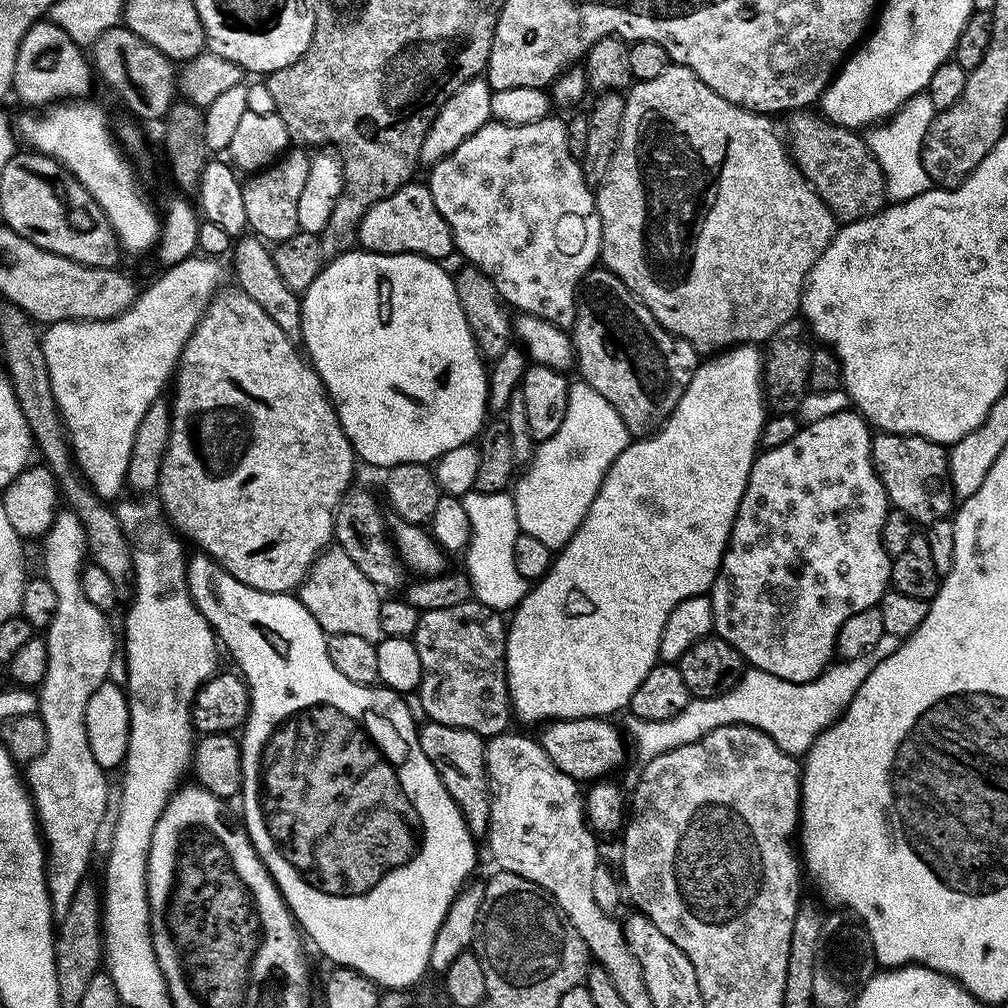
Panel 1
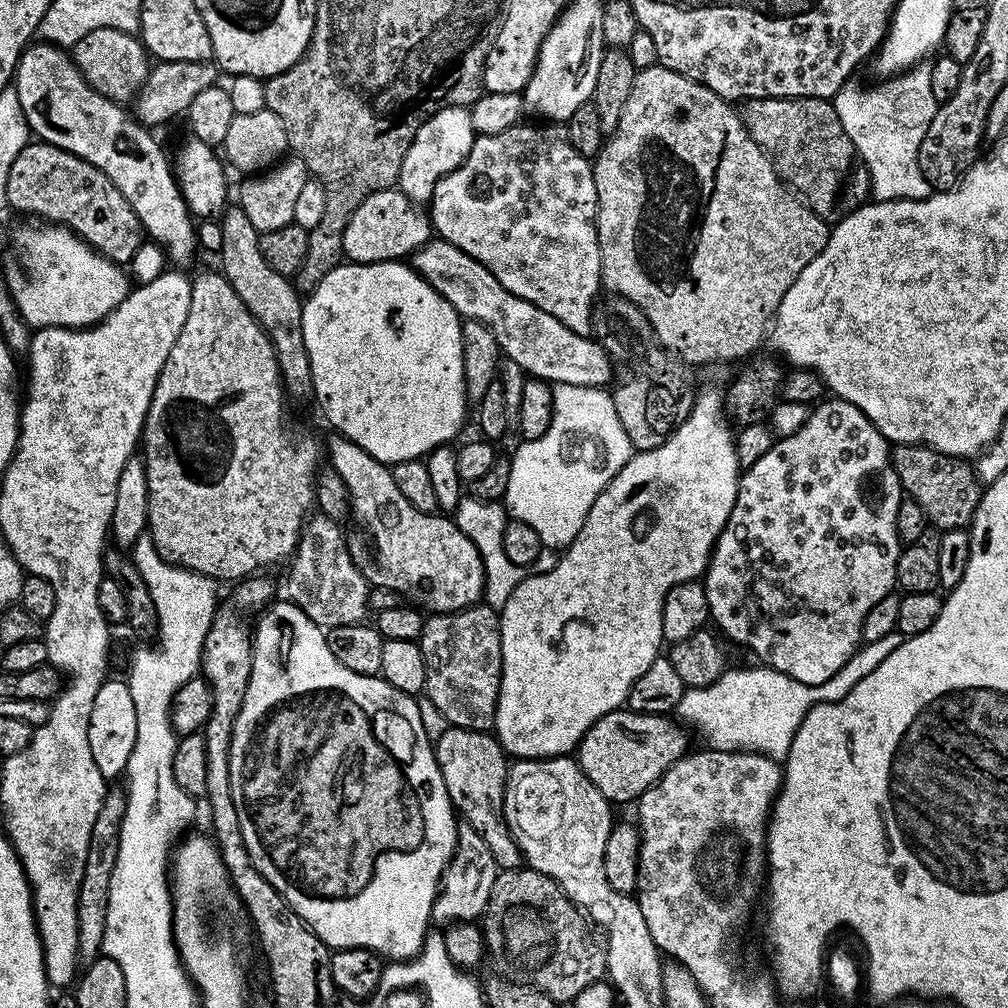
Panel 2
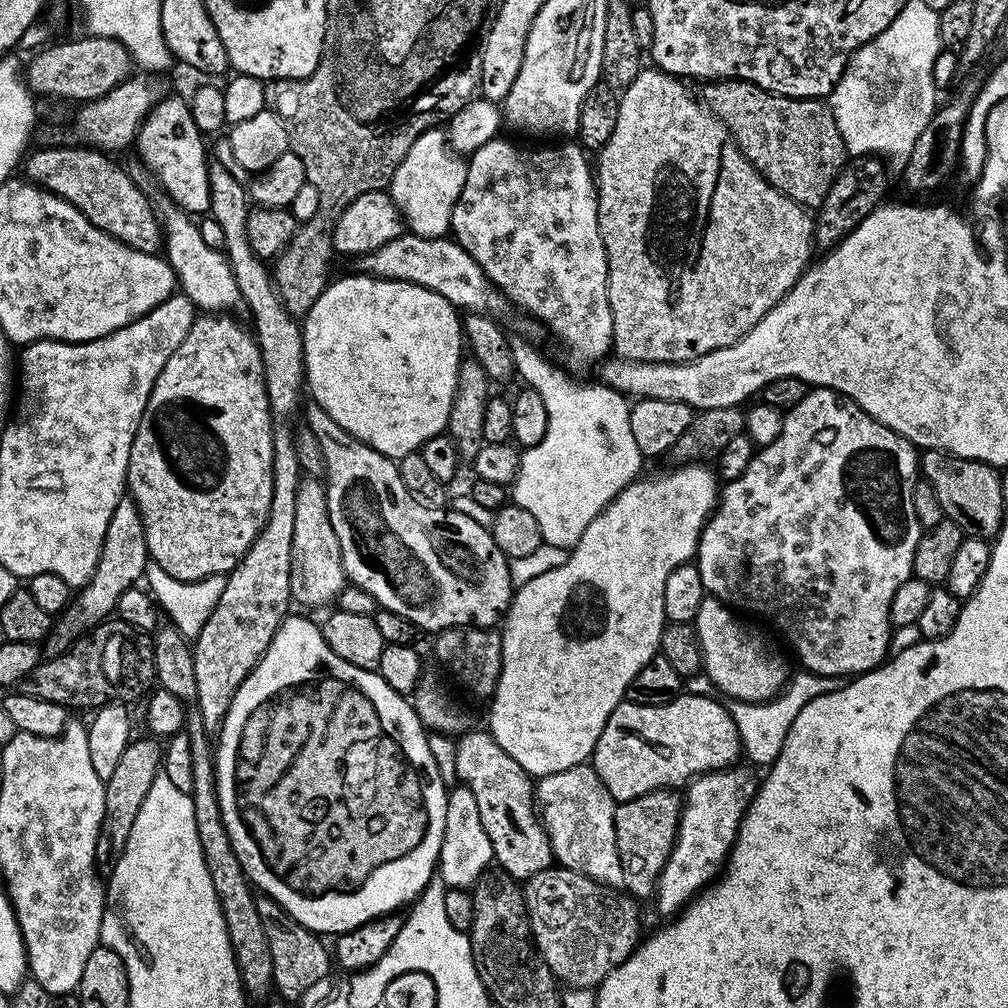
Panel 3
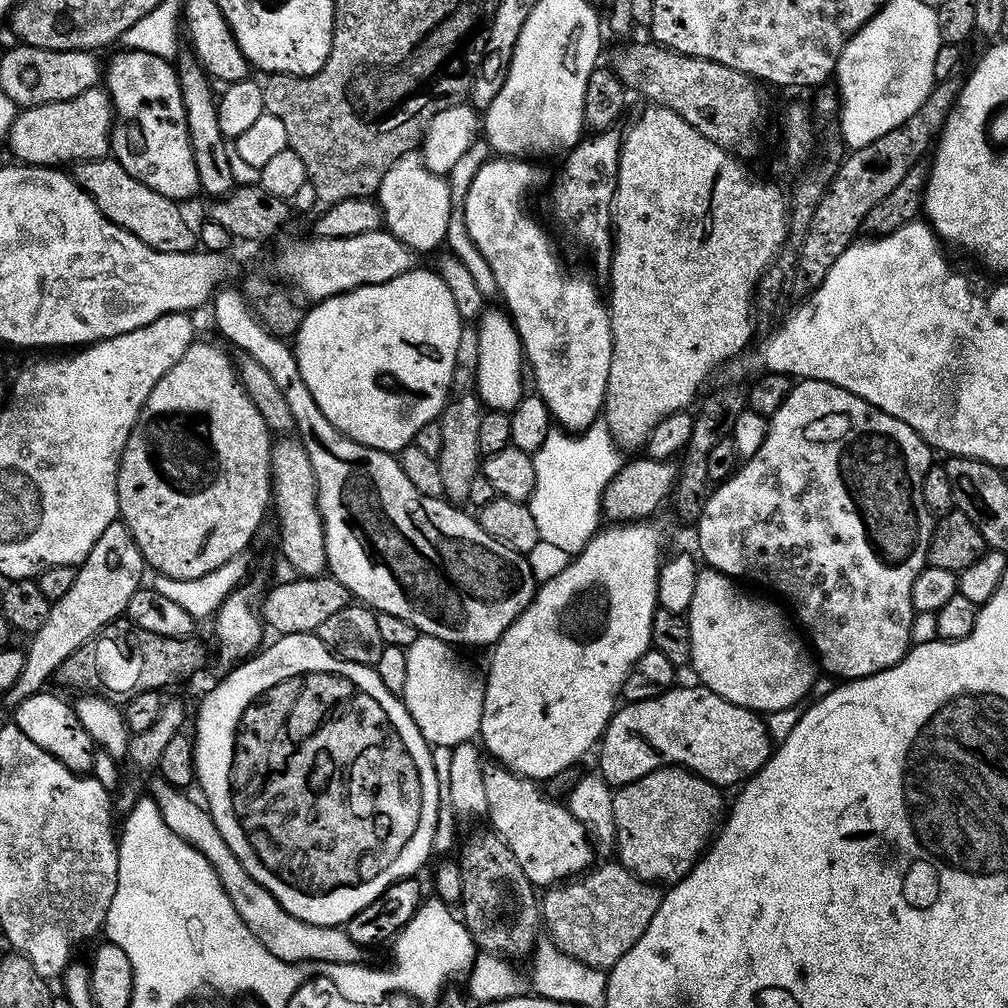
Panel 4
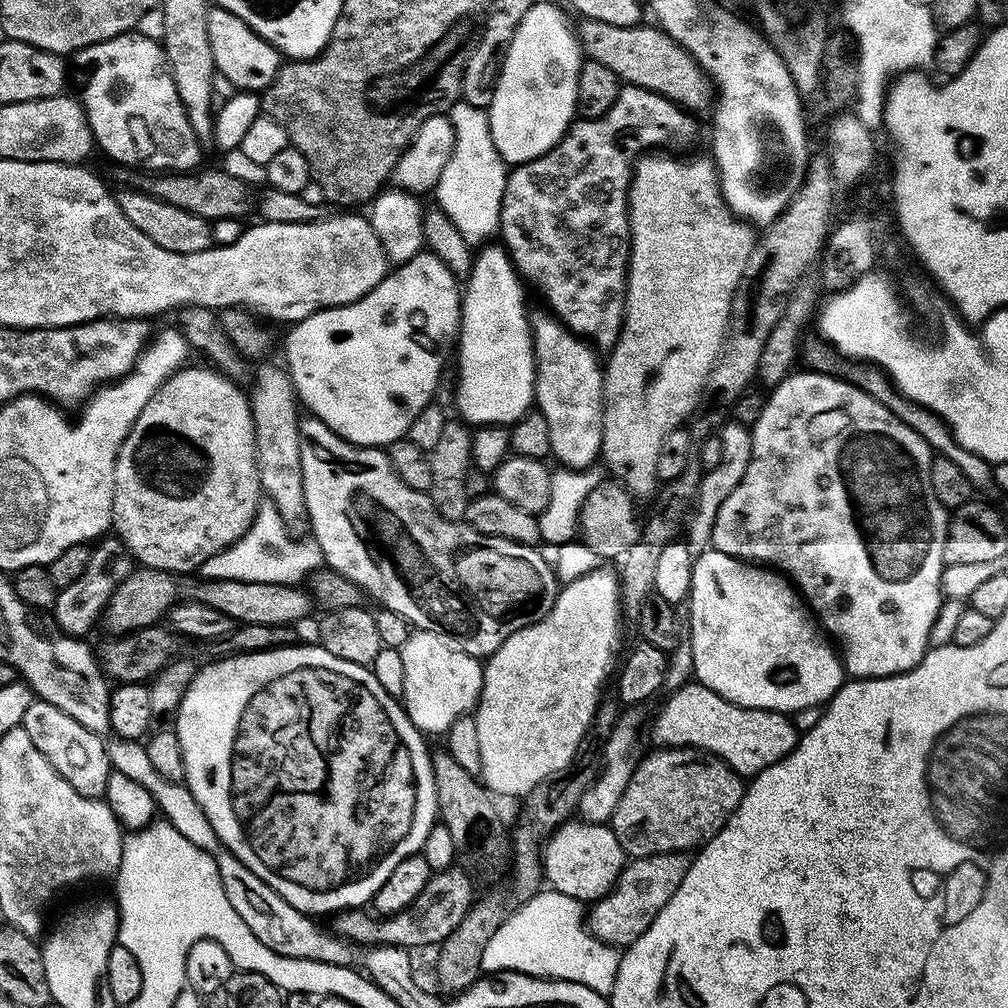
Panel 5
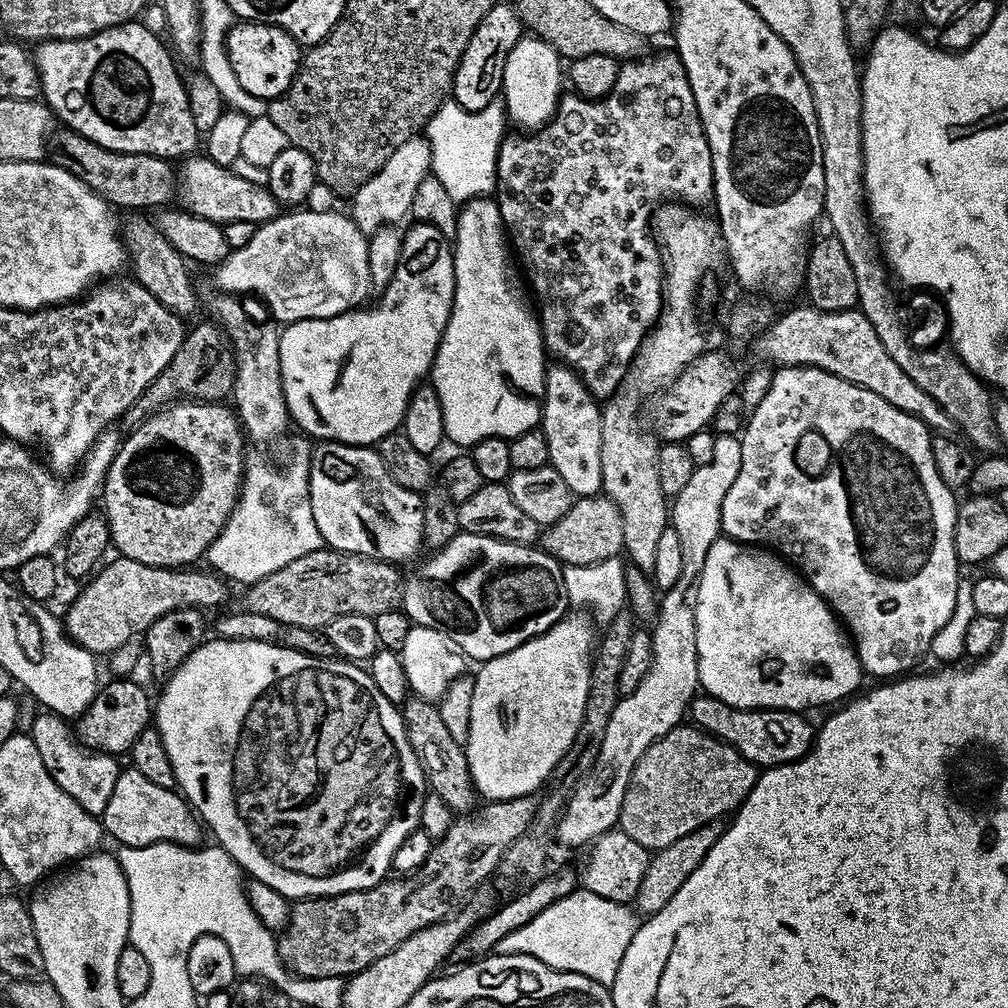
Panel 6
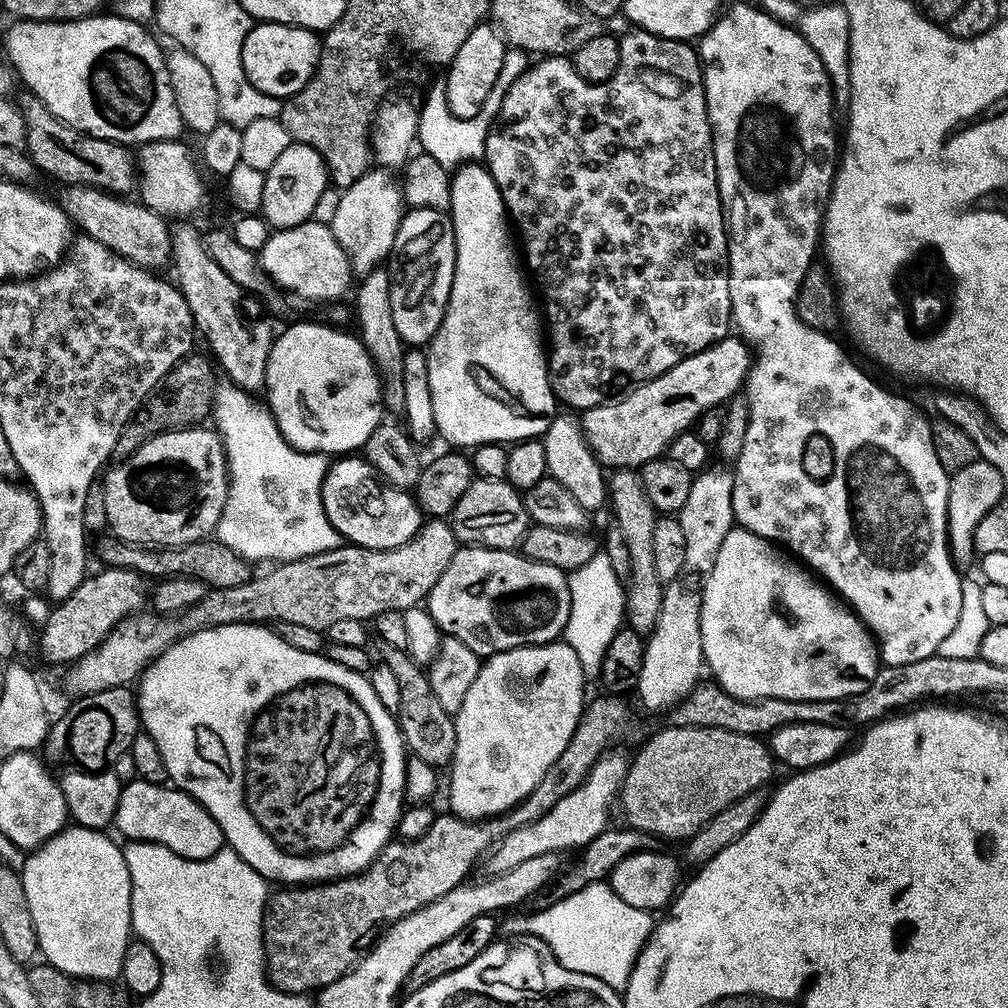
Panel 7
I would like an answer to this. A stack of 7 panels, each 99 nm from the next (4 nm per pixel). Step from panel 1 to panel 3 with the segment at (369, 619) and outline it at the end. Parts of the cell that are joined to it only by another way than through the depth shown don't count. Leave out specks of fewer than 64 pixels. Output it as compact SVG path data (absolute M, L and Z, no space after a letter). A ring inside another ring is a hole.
M320 478L301 479L296 494L294 513L294 546L290 546L290 590L293 601L308 608L320 608L323 604L339 601L346 587L342 550L338 534L330 523L328 489Z

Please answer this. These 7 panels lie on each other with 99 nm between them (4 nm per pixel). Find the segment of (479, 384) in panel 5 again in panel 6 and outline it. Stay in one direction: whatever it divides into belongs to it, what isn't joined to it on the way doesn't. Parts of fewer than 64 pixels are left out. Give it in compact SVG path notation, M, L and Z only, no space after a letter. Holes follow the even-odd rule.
M492 198L472 199L465 203L456 218L452 253L456 293L452 295L452 313L430 369L432 389L438 394L438 402L442 402L445 437L456 444L471 446L482 442L482 438L495 436L511 438L537 427L542 420L546 371L544 337L537 313L529 297L528 300L524 297L521 273L514 260L512 265L511 259L510 240L500 216L500 205Z

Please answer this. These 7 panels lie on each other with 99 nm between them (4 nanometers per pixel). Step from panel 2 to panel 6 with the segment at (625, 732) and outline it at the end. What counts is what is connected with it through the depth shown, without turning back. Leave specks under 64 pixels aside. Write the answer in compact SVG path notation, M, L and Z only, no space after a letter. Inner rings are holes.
M707 694L697 695L690 705L690 720L695 727L734 746L738 754L761 769L772 768L775 764L793 764L812 749L814 724L812 728L804 716L807 715L783 708L735 708Z

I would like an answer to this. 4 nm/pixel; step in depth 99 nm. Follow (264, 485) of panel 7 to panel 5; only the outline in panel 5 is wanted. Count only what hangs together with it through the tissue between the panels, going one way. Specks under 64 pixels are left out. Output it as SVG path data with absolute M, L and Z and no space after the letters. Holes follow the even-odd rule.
M271 502L261 503L254 522L226 550L206 558L198 572L204 580L241 580L242 582L270 582L271 584L296 584L309 577L324 564L324 555L316 541L297 538L289 532L282 514Z

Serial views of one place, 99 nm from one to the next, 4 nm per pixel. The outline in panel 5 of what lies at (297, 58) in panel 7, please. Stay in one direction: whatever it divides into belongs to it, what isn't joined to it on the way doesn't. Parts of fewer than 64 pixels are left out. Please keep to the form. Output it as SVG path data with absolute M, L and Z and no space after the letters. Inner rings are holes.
M219 6L209 7L206 34L210 34L210 50L214 53L216 71L232 84L233 89L260 94L279 74L282 57L278 49L250 30L250 26L246 26L238 14L230 14L230 10Z

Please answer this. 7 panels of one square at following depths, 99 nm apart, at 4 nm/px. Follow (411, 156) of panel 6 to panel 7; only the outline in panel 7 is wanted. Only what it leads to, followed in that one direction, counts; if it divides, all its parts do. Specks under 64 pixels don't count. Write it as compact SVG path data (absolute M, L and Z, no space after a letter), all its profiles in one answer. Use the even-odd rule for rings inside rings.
M370 170L358 182L340 192L338 211L334 213L331 230L334 238L342 246L352 264L352 271L357 277L363 278L374 268L381 267L392 254L392 247L398 234L400 217L402 215L402 188L399 183L391 180L389 173L384 170Z

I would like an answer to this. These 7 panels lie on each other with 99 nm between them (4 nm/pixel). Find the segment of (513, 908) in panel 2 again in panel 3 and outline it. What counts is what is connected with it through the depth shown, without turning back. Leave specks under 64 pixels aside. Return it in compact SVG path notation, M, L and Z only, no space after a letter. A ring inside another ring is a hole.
M559 866L534 874L523 881L522 889L532 942L561 985L595 989L636 951L641 939L640 908L631 895L619 896L609 885Z

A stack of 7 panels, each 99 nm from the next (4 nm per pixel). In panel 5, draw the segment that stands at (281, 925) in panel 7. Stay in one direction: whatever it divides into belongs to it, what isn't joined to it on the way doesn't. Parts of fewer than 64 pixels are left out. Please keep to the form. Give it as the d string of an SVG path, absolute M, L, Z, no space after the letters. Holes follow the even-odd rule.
M451 866L444 871L433 871L422 894L418 894L418 898L414 898L414 902L398 914L377 918L371 911L349 908L331 917L331 931L344 940L362 945L389 944L390 947L407 950L424 948L427 944L439 946L455 930L458 922L462 922L462 918L474 903L472 880L458 867Z

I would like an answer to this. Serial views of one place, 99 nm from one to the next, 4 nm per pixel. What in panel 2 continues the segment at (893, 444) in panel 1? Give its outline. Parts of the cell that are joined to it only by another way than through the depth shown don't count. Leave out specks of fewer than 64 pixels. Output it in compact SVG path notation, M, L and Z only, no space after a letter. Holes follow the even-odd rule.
M898 444L892 448L892 465L898 474L903 495L922 506L925 521L933 529L947 530L950 528L967 529L972 522L972 516L980 504L982 485L976 478L976 469L967 459L959 456L947 456L927 444Z

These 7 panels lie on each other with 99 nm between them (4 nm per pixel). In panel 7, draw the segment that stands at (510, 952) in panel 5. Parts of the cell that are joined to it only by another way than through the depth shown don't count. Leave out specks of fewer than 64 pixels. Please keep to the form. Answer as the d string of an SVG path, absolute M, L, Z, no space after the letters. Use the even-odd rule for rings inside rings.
M587 891L557 899L557 904L536 912L524 920L524 928L532 936L548 943L551 955L566 970L598 978L606 986L623 990L628 985L636 959L644 949L654 927L653 913L626 906L622 898L588 896Z

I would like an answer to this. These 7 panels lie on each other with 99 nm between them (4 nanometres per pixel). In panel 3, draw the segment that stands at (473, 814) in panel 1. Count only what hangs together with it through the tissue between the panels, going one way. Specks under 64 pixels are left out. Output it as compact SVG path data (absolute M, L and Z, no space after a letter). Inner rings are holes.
M491 731L468 732L455 741L457 748L457 781L467 786L478 802L482 827L490 837L495 863L517 882L523 882L542 870L553 867L554 857L548 833L534 807L534 780L502 746Z

